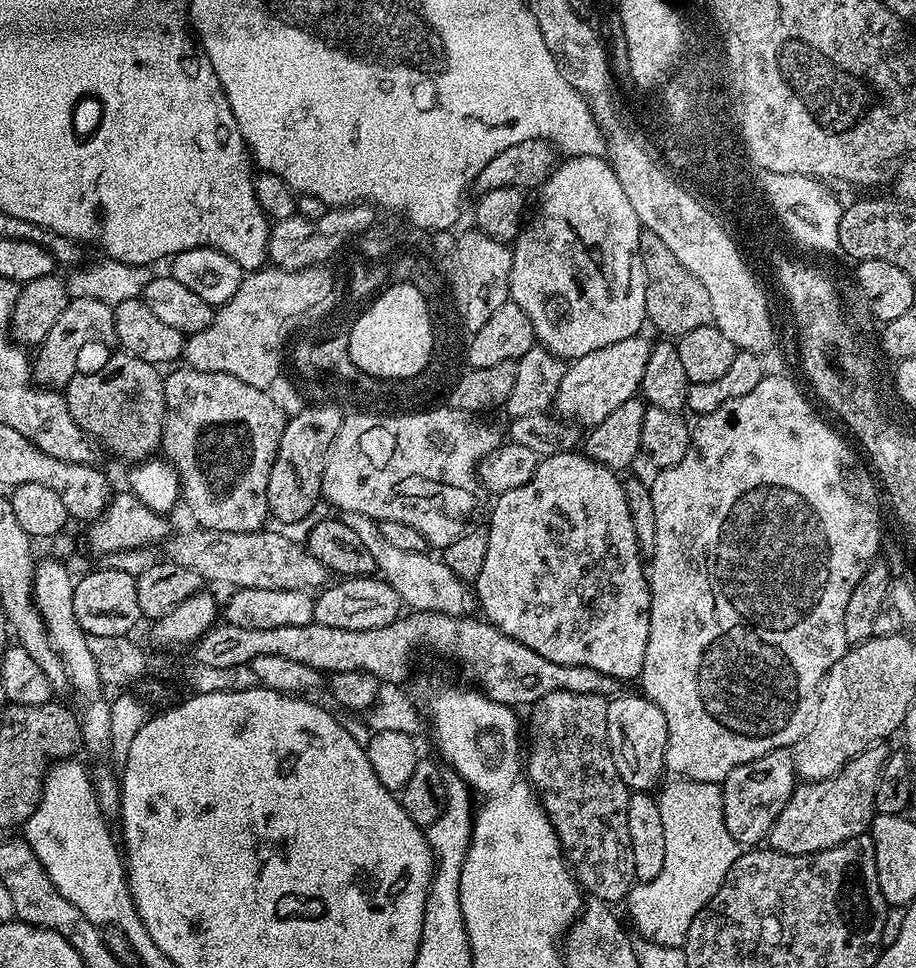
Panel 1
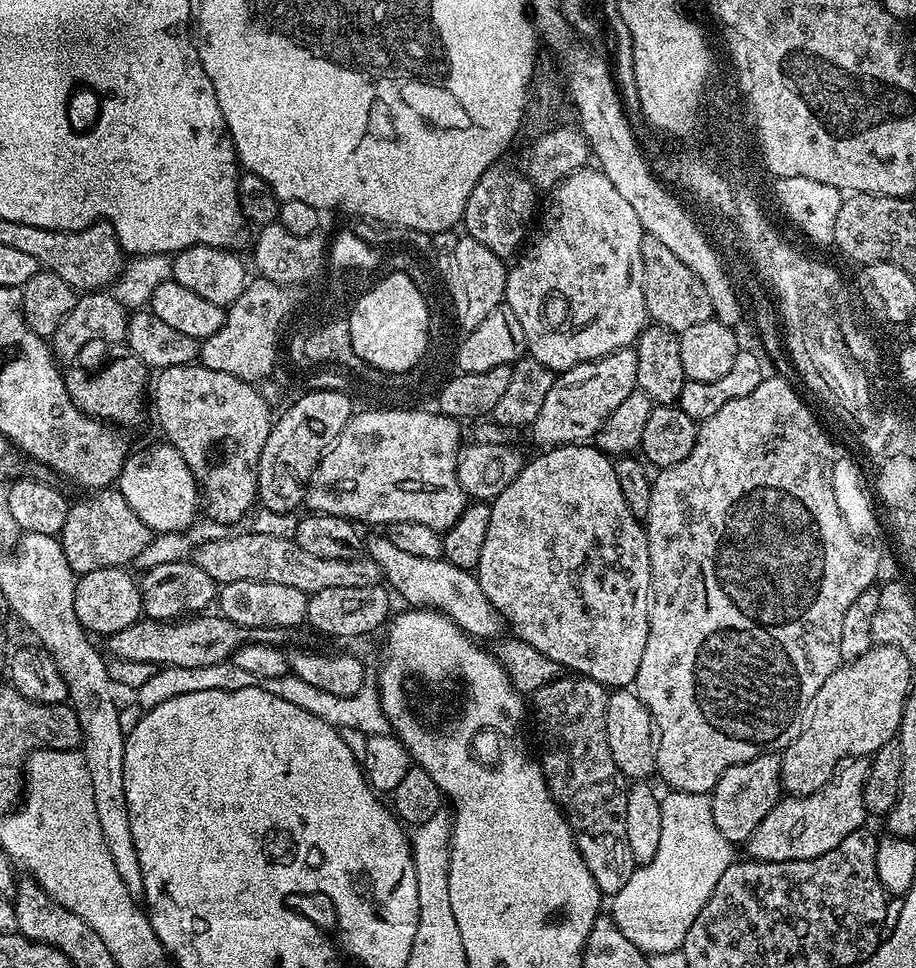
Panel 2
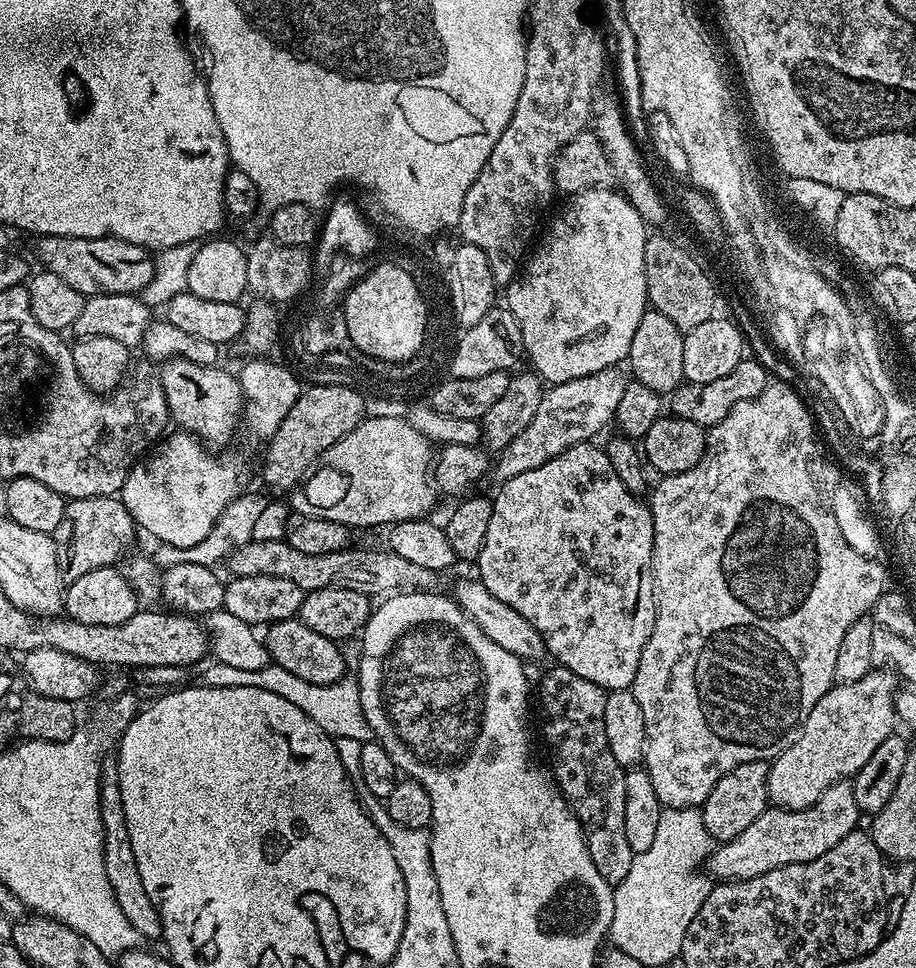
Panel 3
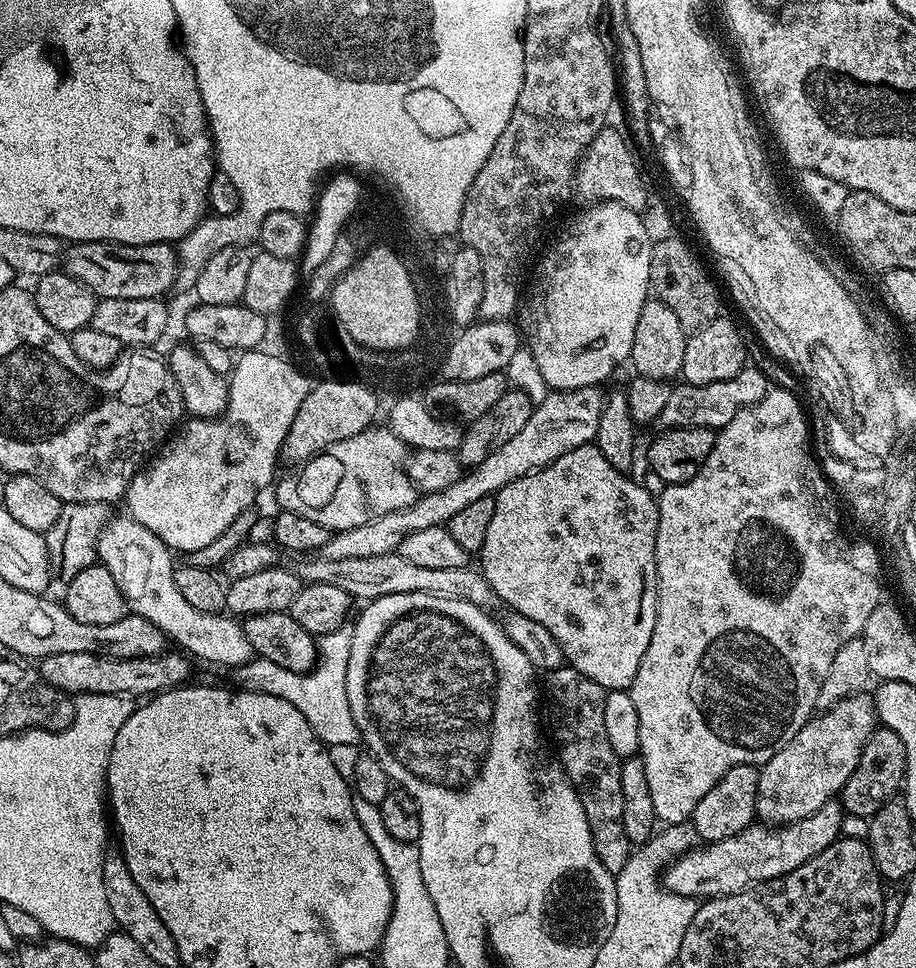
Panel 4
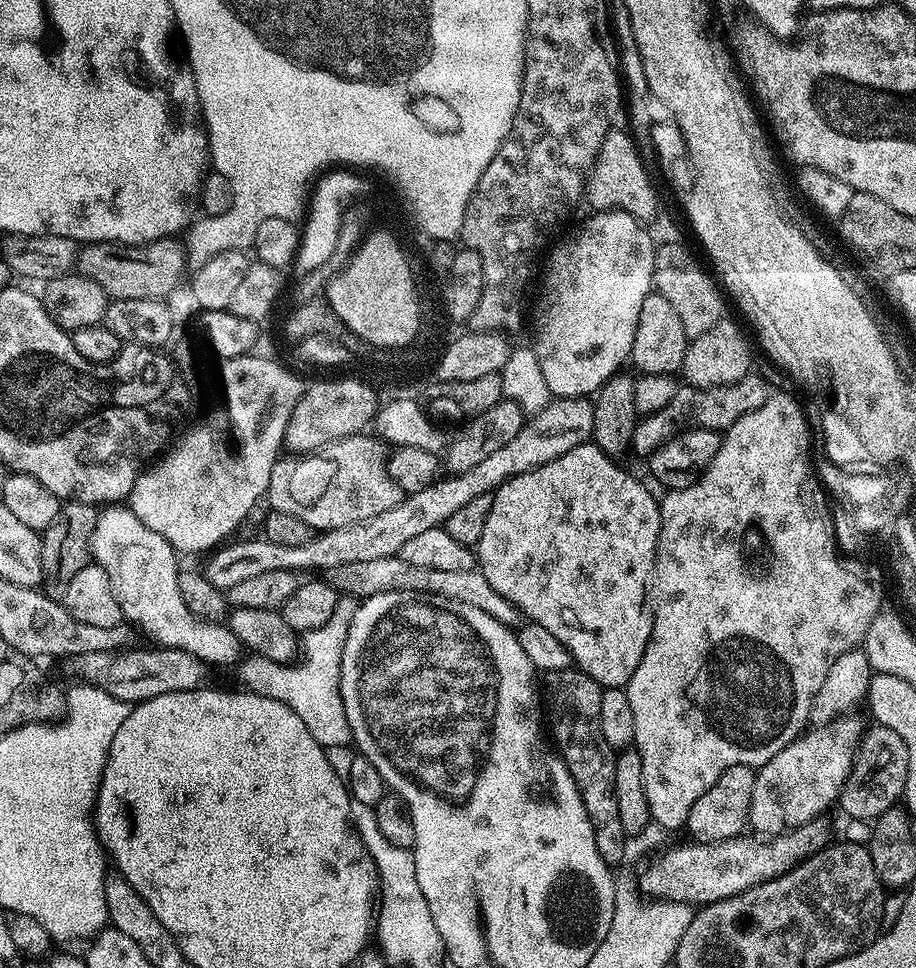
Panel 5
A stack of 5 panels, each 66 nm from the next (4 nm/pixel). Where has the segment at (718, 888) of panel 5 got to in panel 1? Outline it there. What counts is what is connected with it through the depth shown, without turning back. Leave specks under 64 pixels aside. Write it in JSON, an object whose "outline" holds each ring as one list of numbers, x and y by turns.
{"outline":[[873,746,849,760,830,778,797,783,790,802,786,802,786,810,778,814,774,826,768,832,767,843,777,852,810,854,838,846,855,836,865,835,877,813,876,784,889,755,889,749,884,749,884,746]]}

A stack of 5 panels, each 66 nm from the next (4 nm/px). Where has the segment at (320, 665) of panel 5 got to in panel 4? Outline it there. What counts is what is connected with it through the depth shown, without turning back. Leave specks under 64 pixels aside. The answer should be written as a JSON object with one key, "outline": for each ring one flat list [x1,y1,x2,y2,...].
{"outline":[[351,627,335,628,319,637,318,663,312,671,295,672,278,666,278,662,253,658,231,673,231,683,245,692,274,694,274,698,290,702,290,706,294,706,302,713,302,718,310,722,310,730,314,730,316,737,325,746,336,749,344,748,347,744,359,745,362,737,354,722,354,714,350,714,350,702,346,698,346,662,350,658,351,641]]}

